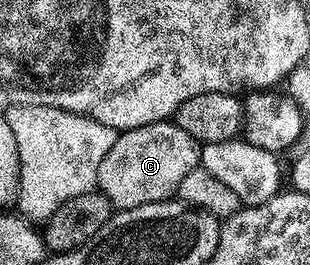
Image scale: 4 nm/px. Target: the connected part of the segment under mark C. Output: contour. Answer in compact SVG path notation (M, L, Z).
M175 121L151 123L117 134L110 153L98 165L96 187L111 201L113 208L125 211L147 203L161 203L179 192L186 173L200 166L201 144Z

